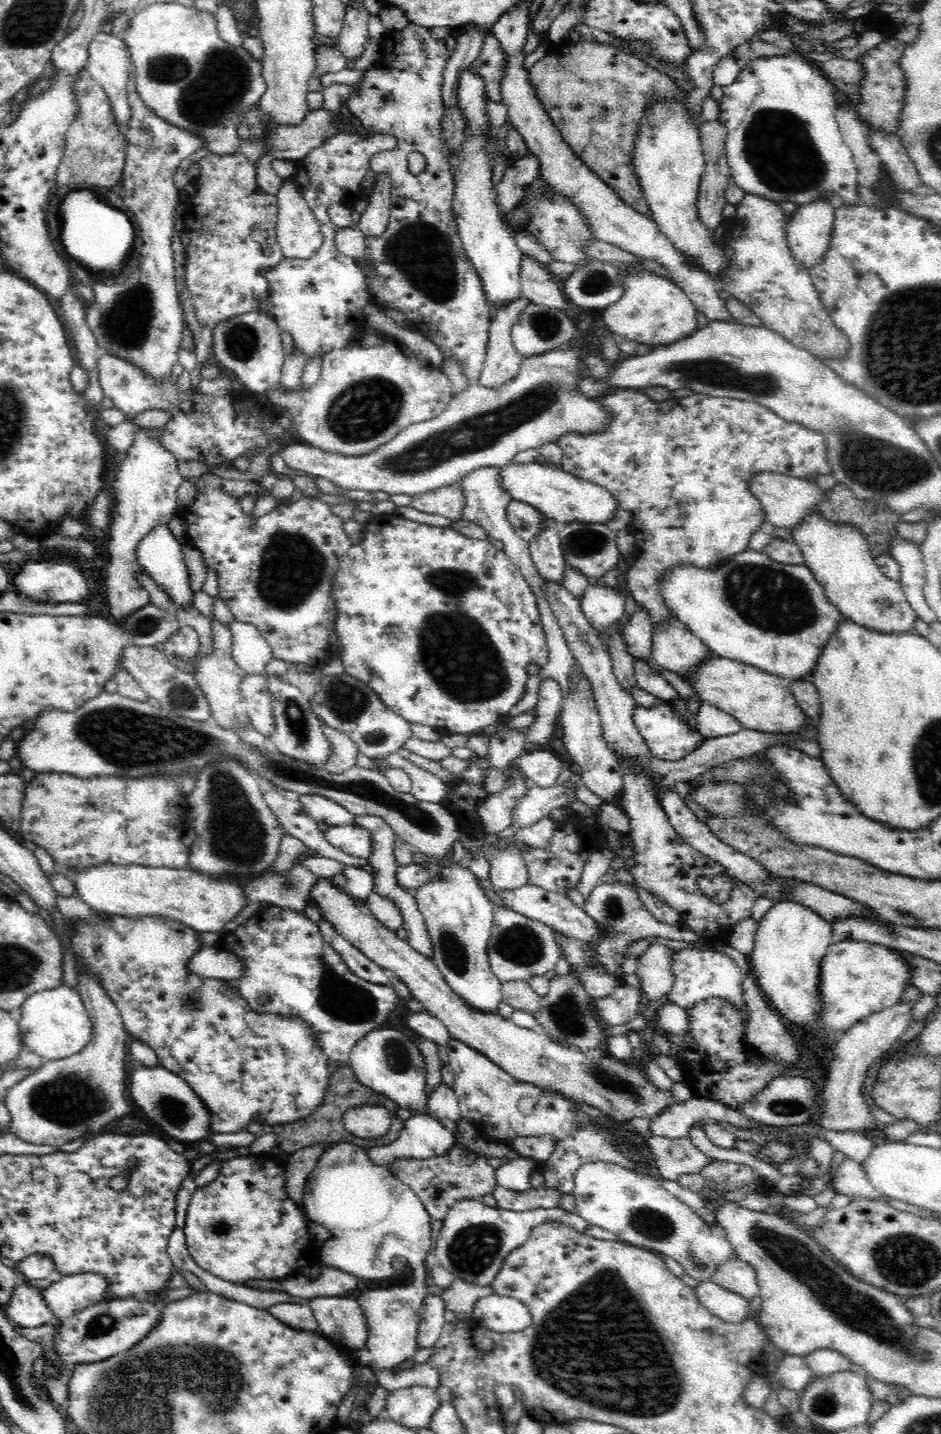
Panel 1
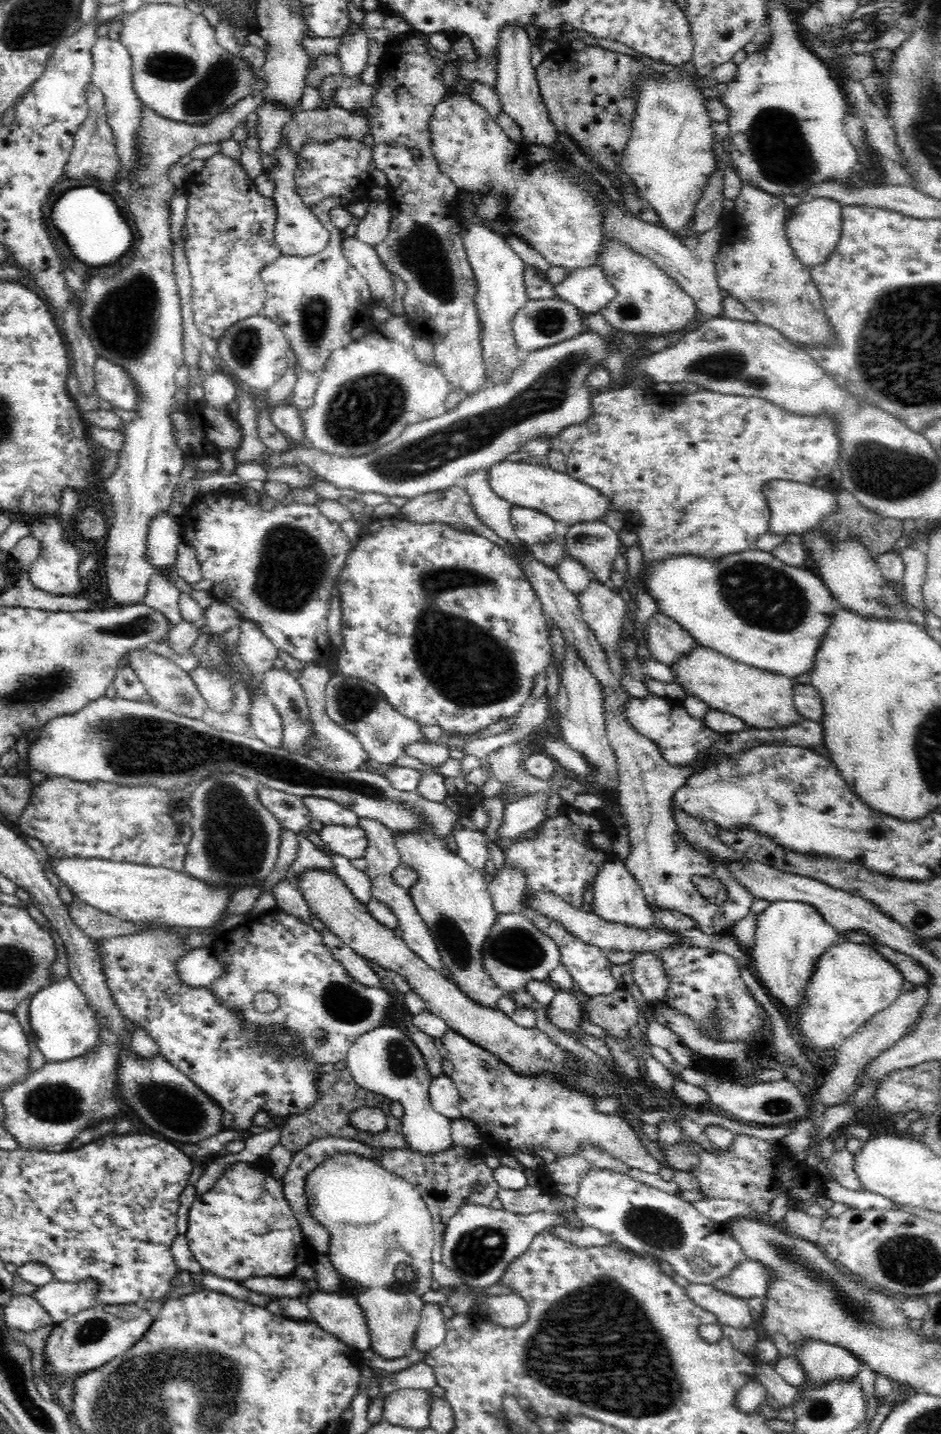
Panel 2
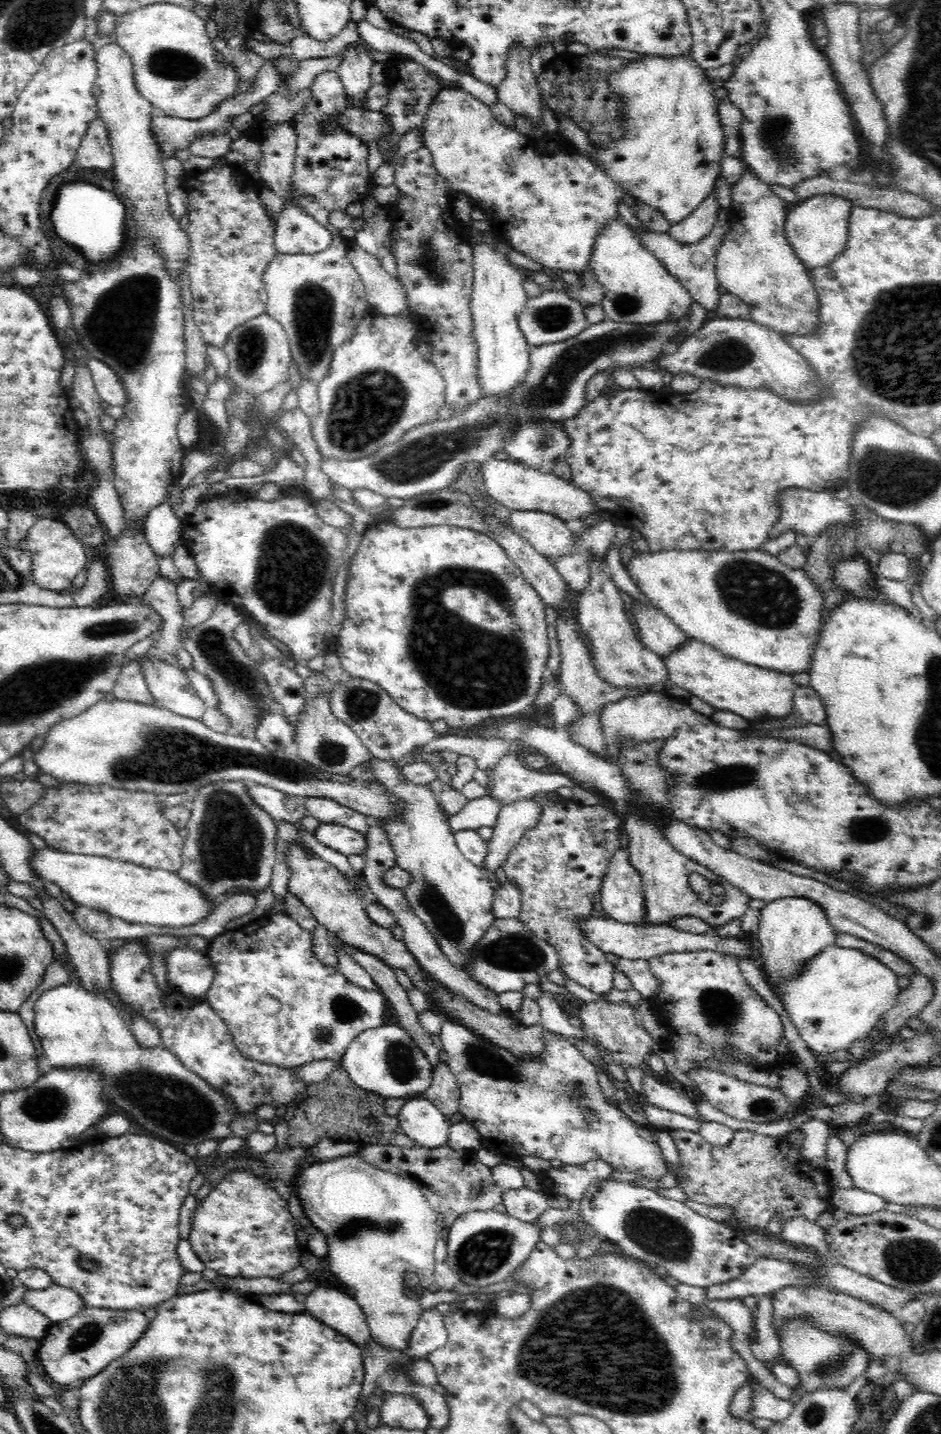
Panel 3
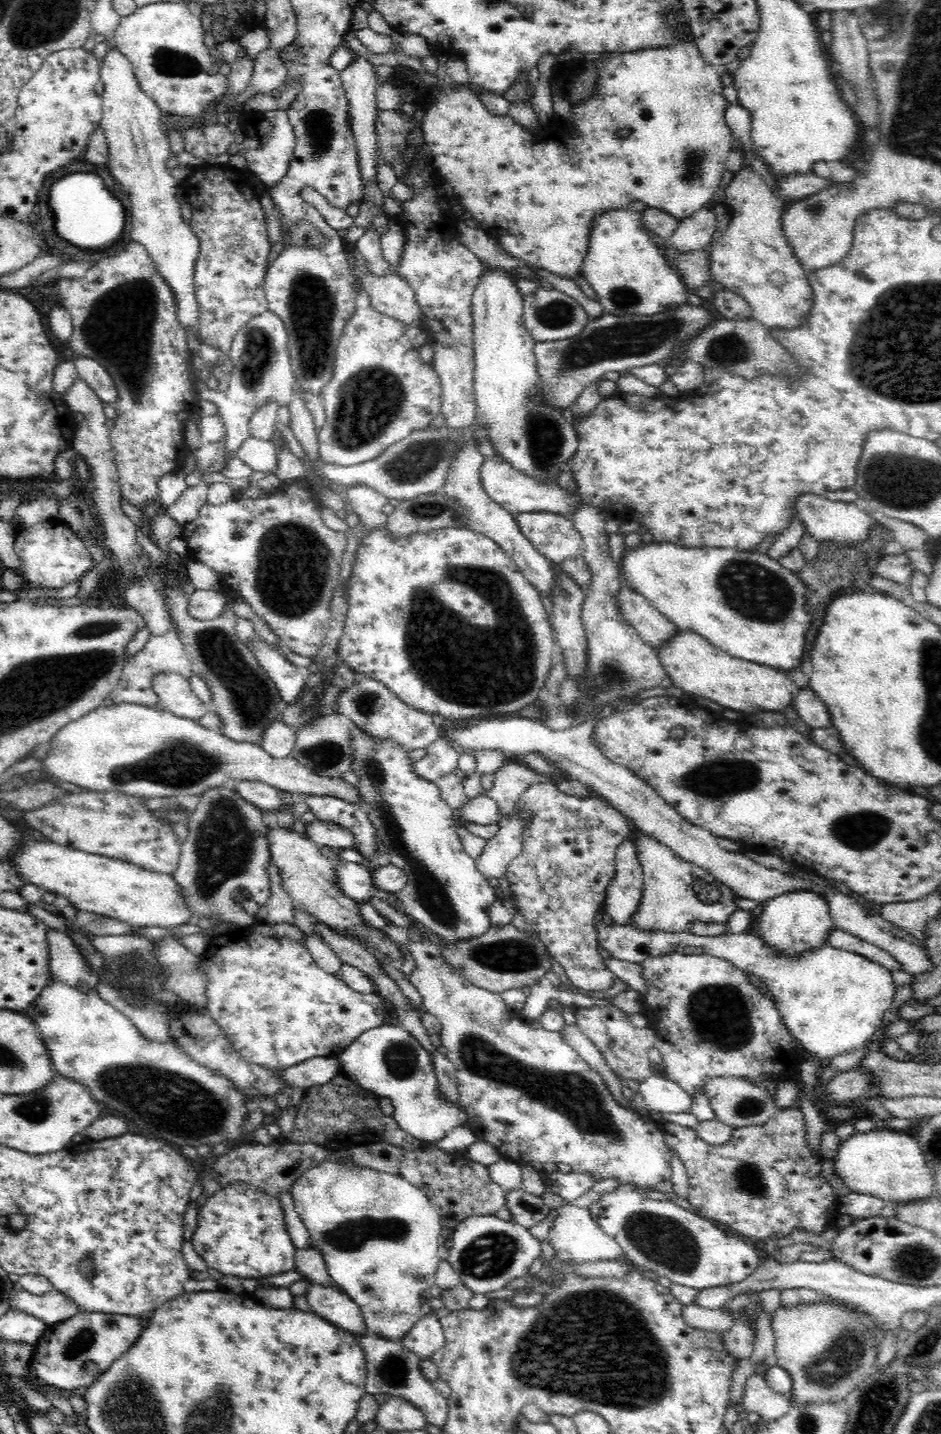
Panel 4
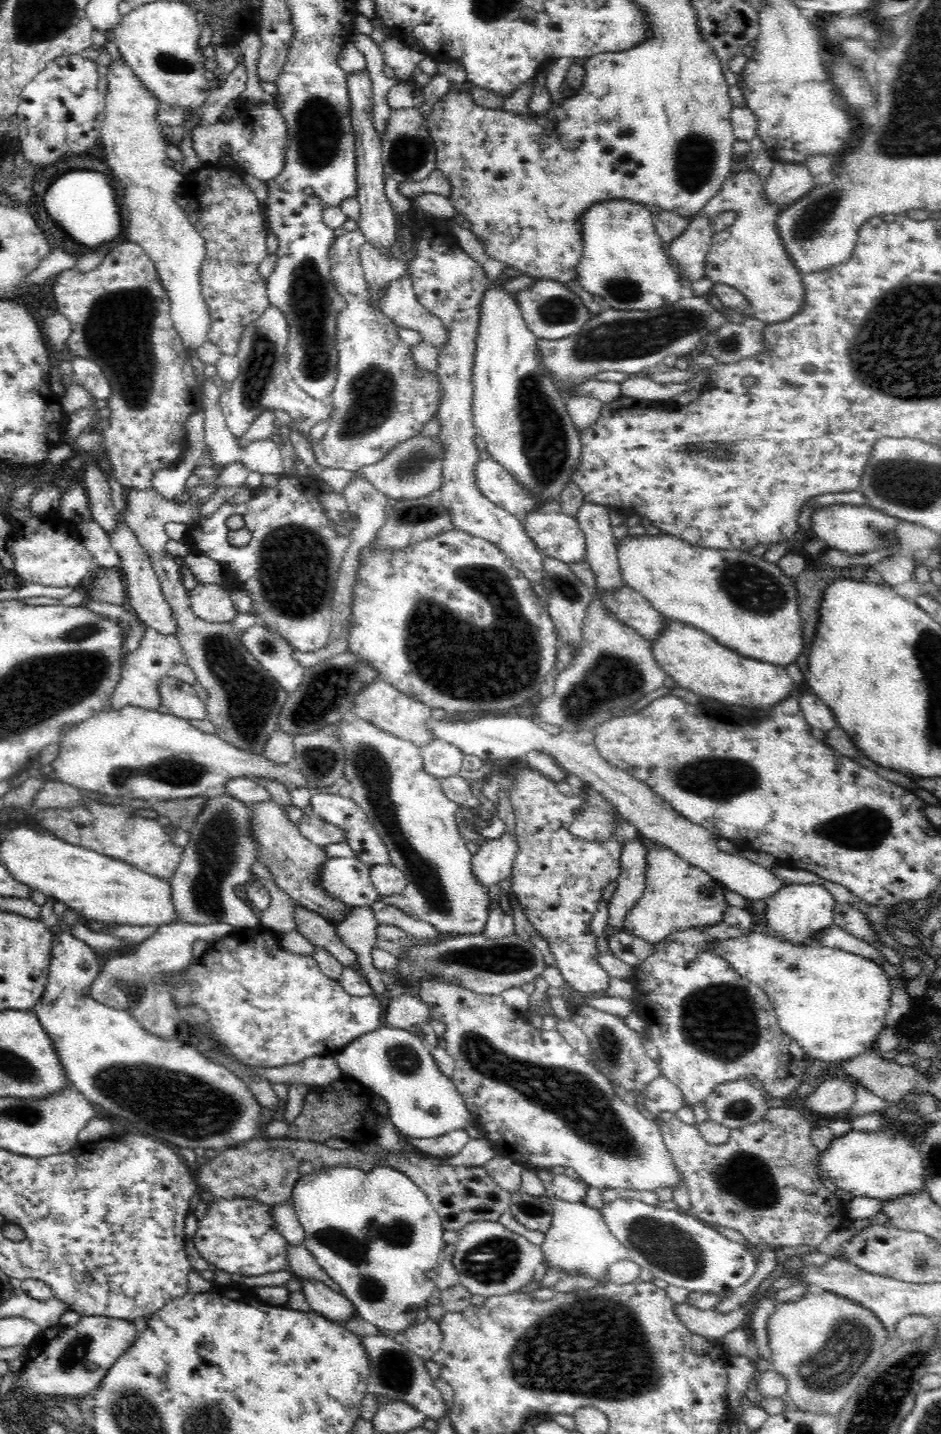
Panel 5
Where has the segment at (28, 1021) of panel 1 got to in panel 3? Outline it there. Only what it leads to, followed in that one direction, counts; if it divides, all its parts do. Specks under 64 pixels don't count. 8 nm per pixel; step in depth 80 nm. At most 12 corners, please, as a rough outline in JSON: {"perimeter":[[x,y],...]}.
{"perimeter":[[78,975],[44,991],[53,1068],[170,1144],[224,1140],[235,1103],[164,1048],[140,1045]]}

